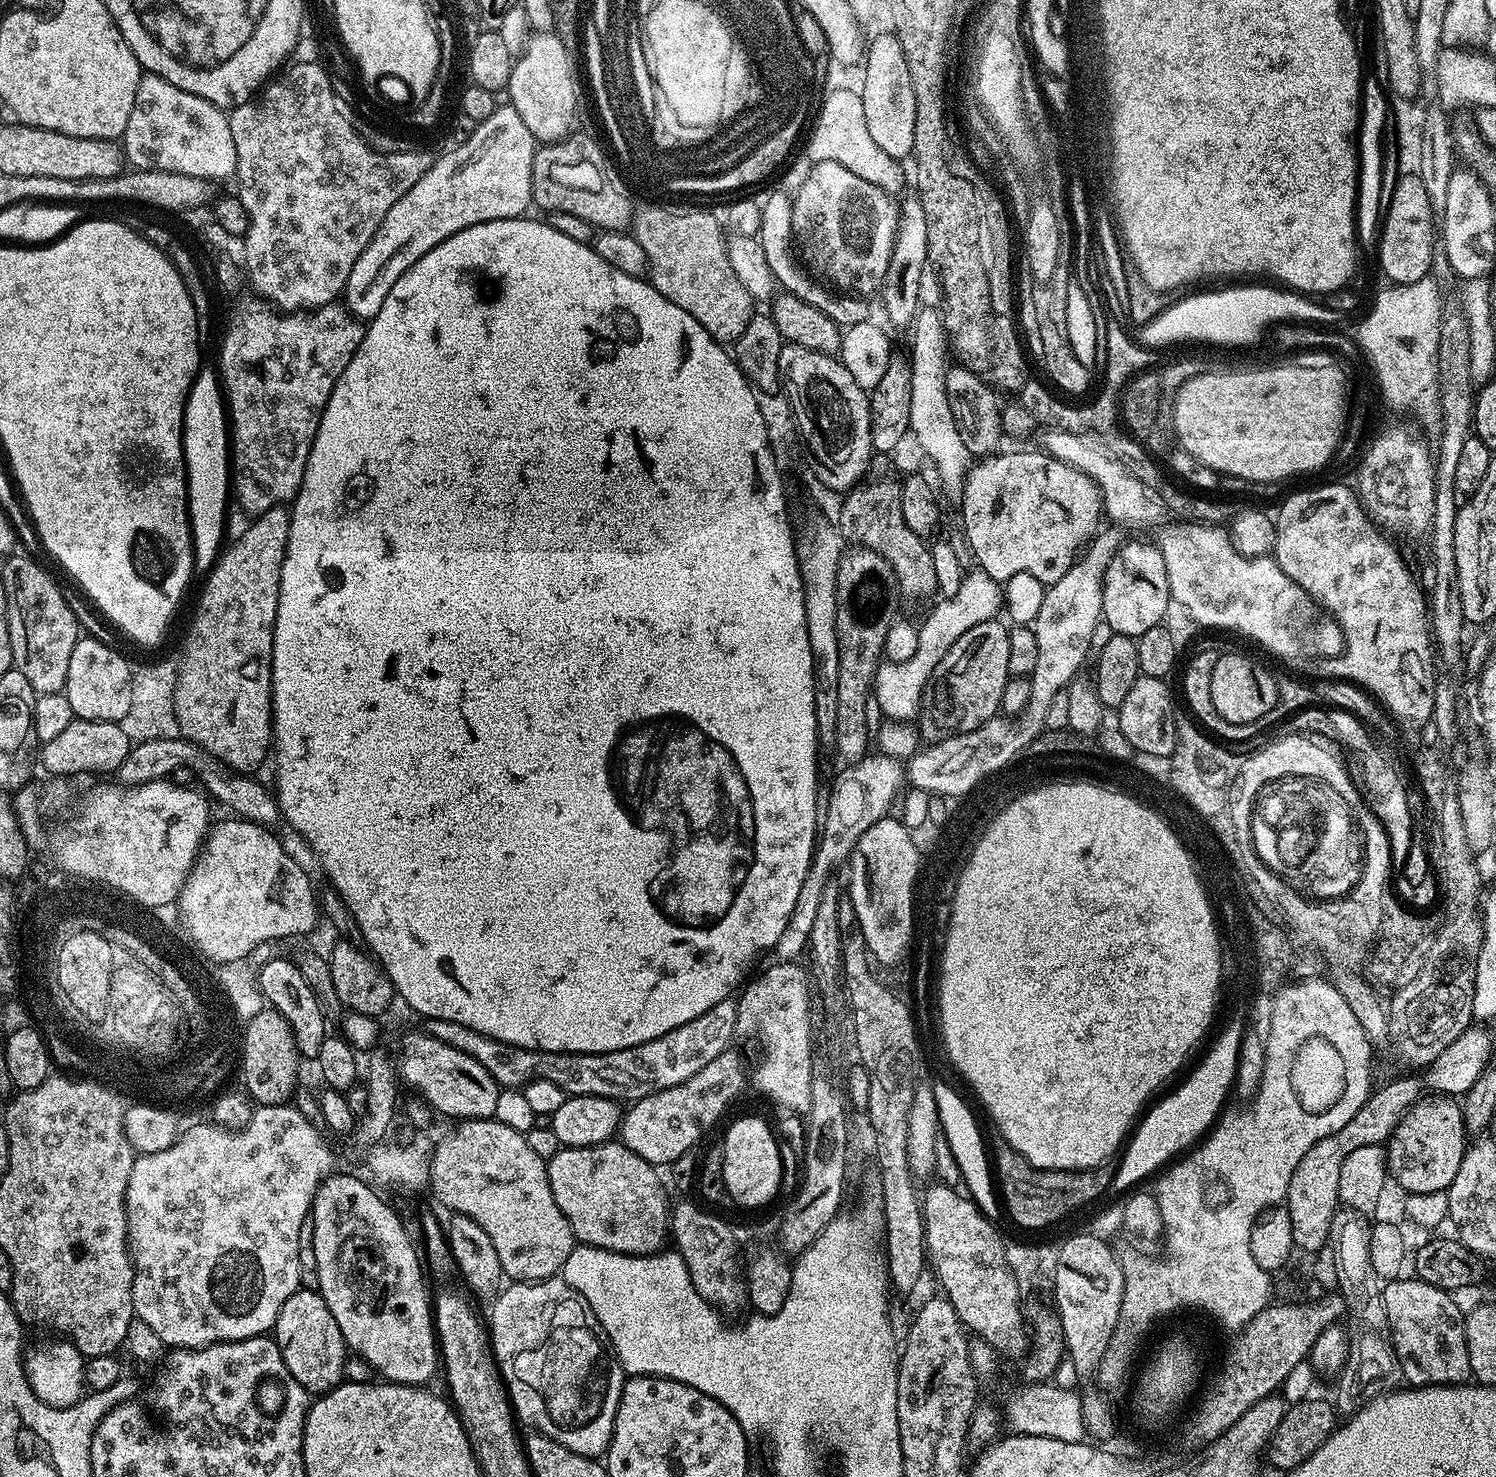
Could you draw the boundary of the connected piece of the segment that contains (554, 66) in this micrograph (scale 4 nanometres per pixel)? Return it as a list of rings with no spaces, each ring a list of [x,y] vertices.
[[[555,31],[536,32],[528,40],[524,53],[515,57],[512,79],[506,89],[510,106],[522,114],[526,130],[537,141],[563,140],[569,135],[572,119],[576,116],[576,64],[568,45],[560,41]]]

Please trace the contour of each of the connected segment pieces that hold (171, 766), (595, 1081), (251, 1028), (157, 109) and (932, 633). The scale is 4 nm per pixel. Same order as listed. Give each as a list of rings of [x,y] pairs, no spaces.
[[[151,738],[148,741],[137,743],[129,752],[126,762],[118,769],[119,783],[124,786],[133,784],[145,784],[171,777],[179,767],[192,767],[197,774],[199,783],[204,783],[207,795],[217,805],[225,804],[233,817],[249,820],[255,824],[265,826],[276,826],[272,824],[281,823],[280,805],[271,791],[268,792],[255,779],[252,774],[236,772],[228,764],[224,764],[214,754],[204,751],[190,740],[175,738],[176,740],[158,740]]]
[[[729,998],[710,1006],[706,1014],[686,1022],[686,1026],[678,1026],[678,1030],[670,1030],[670,1034],[662,1034],[662,1038],[609,1052],[551,1052],[523,1048],[478,1034],[478,1030],[470,1030],[470,1026],[462,1026],[462,1022],[445,1020],[435,1021],[434,1035],[454,1046],[454,1050],[462,1050],[462,1054],[474,1058],[501,1089],[520,1090],[532,1080],[545,1079],[554,1082],[567,1097],[601,1096],[617,1102],[635,1102],[670,1086],[678,1086],[686,1082],[686,1078],[694,1078],[702,1066],[710,1066],[714,1058],[729,1051],[731,1044],[728,1043],[736,1036],[736,1000]]]
[[[265,1006],[254,1018],[243,1025],[244,1028],[244,1083],[243,1087],[257,1105],[283,1104],[296,1088],[296,1071],[302,1065],[302,1057],[296,1050],[294,1034],[282,1018],[272,1008]]]
[[[152,73],[141,77],[120,145],[125,161],[137,171],[180,173],[215,182],[231,179],[237,170],[227,113]]]
[[[979,568],[967,573],[955,588],[956,593],[949,600],[938,601],[933,606],[932,613],[921,622],[920,633],[916,636],[916,649],[913,650],[912,656],[898,661],[897,664],[881,663],[876,671],[874,696],[889,721],[915,721],[921,711],[922,701],[925,699],[926,689],[935,668],[943,655],[950,650],[950,646],[972,626],[997,619],[1005,607],[1001,581],[990,578],[990,574]]]

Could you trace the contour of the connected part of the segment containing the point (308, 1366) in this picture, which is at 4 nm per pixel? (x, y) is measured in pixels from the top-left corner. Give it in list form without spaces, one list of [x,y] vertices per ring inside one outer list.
[[[299,1288],[286,1298],[276,1319],[274,1339],[282,1354],[282,1362],[286,1362],[286,1370],[294,1374],[309,1394],[329,1392],[344,1380],[346,1345],[338,1330],[338,1322],[334,1322],[334,1314],[330,1314],[330,1306],[326,1306],[319,1291]]]

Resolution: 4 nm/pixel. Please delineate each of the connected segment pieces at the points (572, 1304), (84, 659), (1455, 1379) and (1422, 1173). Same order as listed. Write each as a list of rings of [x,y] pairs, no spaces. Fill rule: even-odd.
[[[563,1278],[537,1280],[535,1282],[512,1282],[509,1283],[509,1285],[508,1289],[505,1287],[503,1291],[491,1301],[493,1304],[492,1324],[490,1320],[490,1339],[492,1341],[492,1353],[496,1355],[496,1365],[500,1367],[500,1374],[504,1377],[504,1385],[508,1387],[508,1399],[512,1402],[513,1413],[515,1413],[523,1423],[525,1420],[526,1423],[532,1424],[528,1426],[531,1426],[535,1431],[546,1434],[550,1438],[554,1438],[554,1442],[562,1442],[562,1446],[569,1447],[572,1452],[595,1458],[605,1455],[608,1451],[608,1443],[612,1440],[614,1418],[616,1417],[618,1402],[620,1401],[620,1395],[624,1389],[626,1379],[626,1373],[624,1369],[620,1367],[620,1362],[616,1359],[610,1347],[606,1330],[602,1330],[602,1326],[598,1322],[594,1310],[590,1310],[590,1306],[586,1302],[586,1298],[582,1298],[582,1294],[578,1294],[578,1290],[571,1288]]]
[[[81,638],[70,654],[70,667],[66,669],[64,696],[70,698],[70,710],[77,720],[114,720],[126,718],[131,704],[133,665],[120,652],[115,652],[100,640]]]
[[[1419,1278],[1389,1279],[1382,1288],[1382,1299],[1388,1334],[1396,1357],[1404,1371],[1405,1381],[1418,1388],[1432,1384],[1466,1384],[1472,1376],[1470,1354],[1466,1346],[1466,1334],[1462,1311],[1453,1297],[1443,1288],[1430,1286]]]
[[[1421,1098],[1401,1118],[1394,1135],[1386,1144],[1387,1171],[1408,1194],[1434,1194],[1447,1192],[1462,1164],[1466,1147],[1466,1129],[1461,1105],[1452,1098]]]

